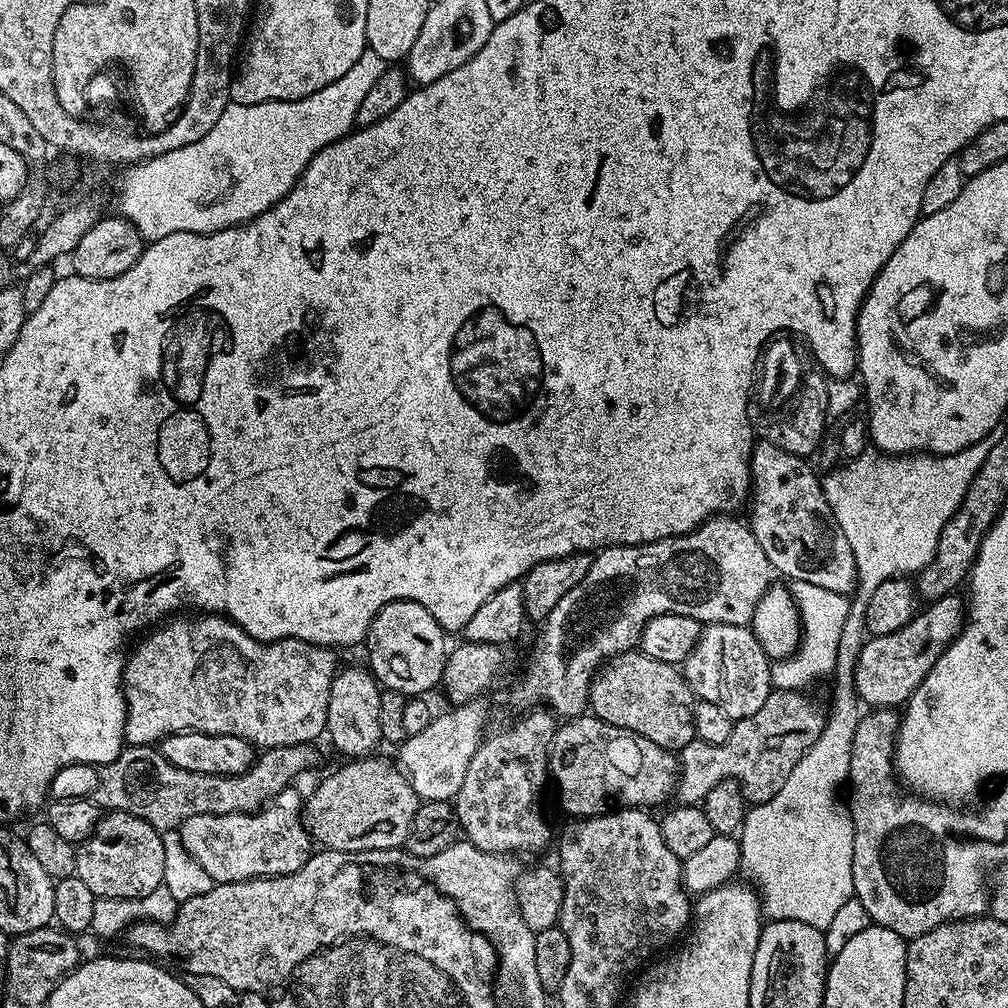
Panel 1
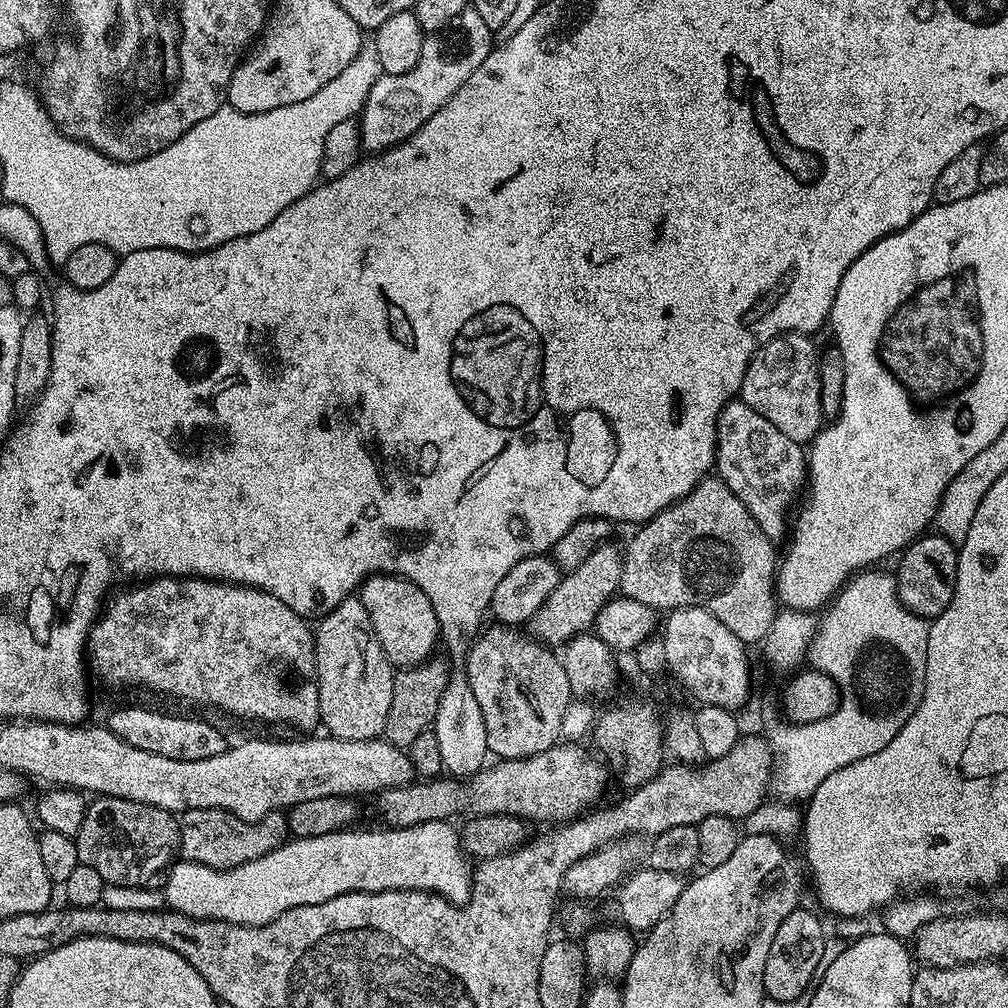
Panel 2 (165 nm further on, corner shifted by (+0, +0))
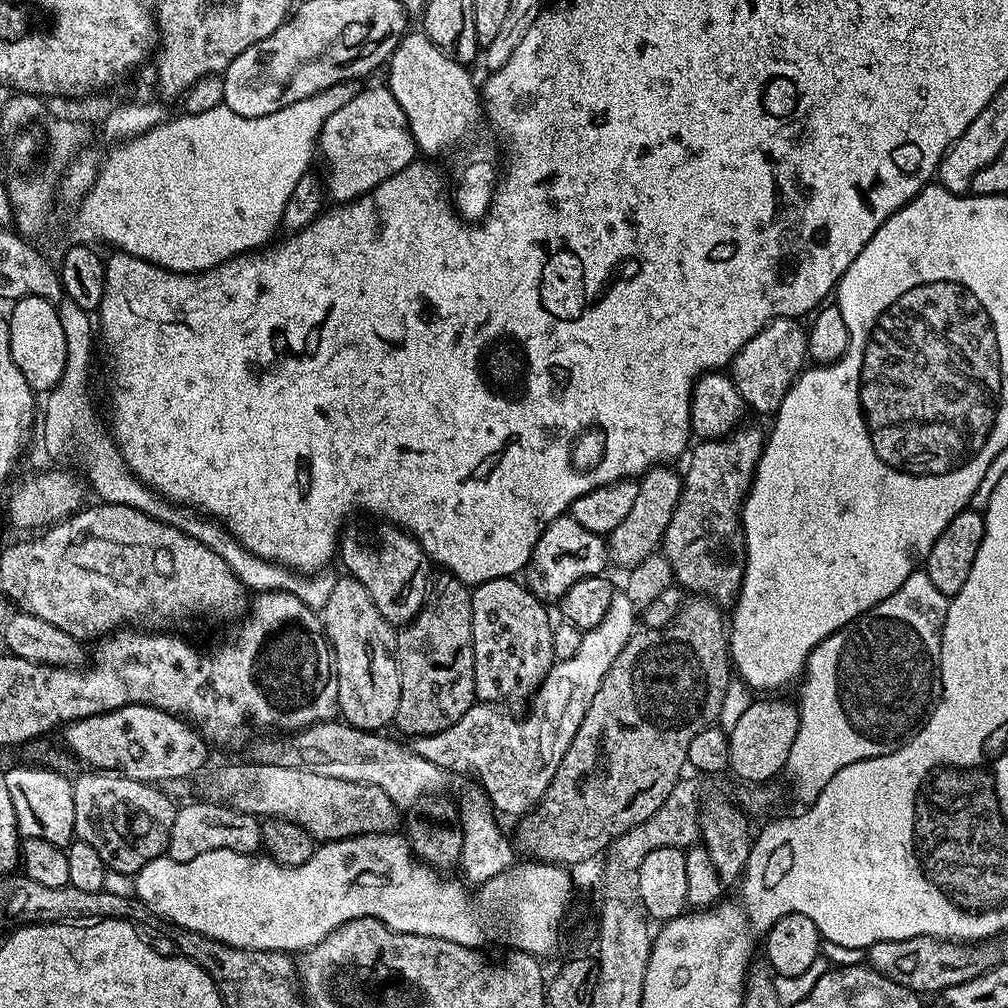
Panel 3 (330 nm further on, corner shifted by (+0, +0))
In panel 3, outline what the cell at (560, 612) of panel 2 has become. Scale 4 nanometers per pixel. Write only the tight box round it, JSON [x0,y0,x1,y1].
[606,466,684,570]

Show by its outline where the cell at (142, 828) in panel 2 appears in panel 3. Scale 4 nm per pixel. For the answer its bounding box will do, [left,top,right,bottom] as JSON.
[72,770,177,877]

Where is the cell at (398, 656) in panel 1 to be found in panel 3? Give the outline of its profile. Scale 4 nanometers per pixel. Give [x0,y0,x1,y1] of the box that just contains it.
[338,522,430,626]

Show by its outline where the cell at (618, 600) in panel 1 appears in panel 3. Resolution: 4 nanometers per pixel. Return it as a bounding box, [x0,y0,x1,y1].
[662,424,765,606]

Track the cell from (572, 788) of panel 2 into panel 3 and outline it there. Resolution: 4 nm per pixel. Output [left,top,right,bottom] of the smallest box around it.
[211,763,401,842]

